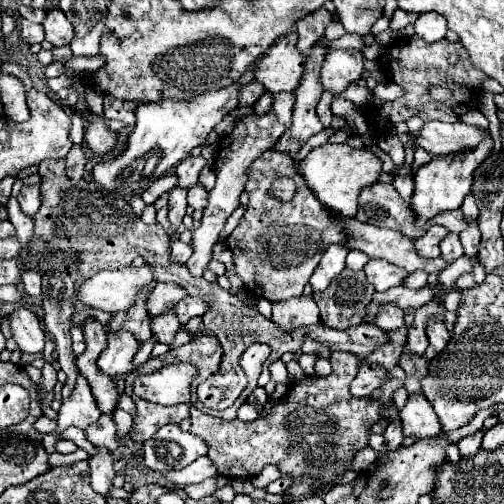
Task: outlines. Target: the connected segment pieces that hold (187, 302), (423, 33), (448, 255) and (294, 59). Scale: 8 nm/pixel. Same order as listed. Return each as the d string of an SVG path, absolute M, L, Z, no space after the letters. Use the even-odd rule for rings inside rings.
M185 296L181 302L177 302L177 306L173 306L173 312L177 314L181 326L185 326L193 316L203 316L205 310L207 310L205 302L195 296Z
M437 12L419 14L419 18L417 18L417 22L413 26L415 26L417 36L425 38L425 42L443 40L445 38L445 32L447 32L447 22Z
M451 232L451 234L441 242L441 256L443 256L443 260L447 260L449 264L463 256L463 248L461 248L461 242L459 242L459 236L457 236L457 234Z
M289 32L281 36L261 58L255 70L255 78L265 86L265 90L277 94L293 92L299 86L307 58L297 50L295 44L297 34Z

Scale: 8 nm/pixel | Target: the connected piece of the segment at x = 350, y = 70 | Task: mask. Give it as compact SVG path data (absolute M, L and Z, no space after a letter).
M329 50L323 60L323 86L333 94L341 94L349 82L361 78L363 54L359 50Z

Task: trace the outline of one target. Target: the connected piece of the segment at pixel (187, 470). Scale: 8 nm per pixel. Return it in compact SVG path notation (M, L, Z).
M201 456L197 458L193 464L181 468L181 470L171 470L171 472L165 472L163 476L173 482L175 486L183 488L187 484L197 484L197 482L203 482L205 478L209 476L215 476L217 474L217 468L213 466L213 462L209 462L207 456Z

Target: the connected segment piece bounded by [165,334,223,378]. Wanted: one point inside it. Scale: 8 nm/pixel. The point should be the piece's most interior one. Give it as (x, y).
(205, 352)

